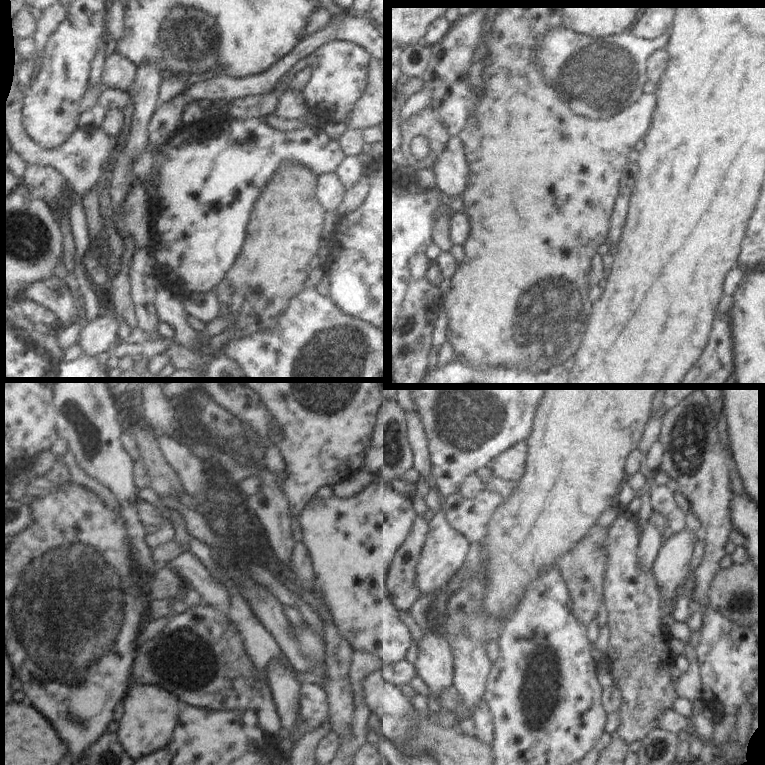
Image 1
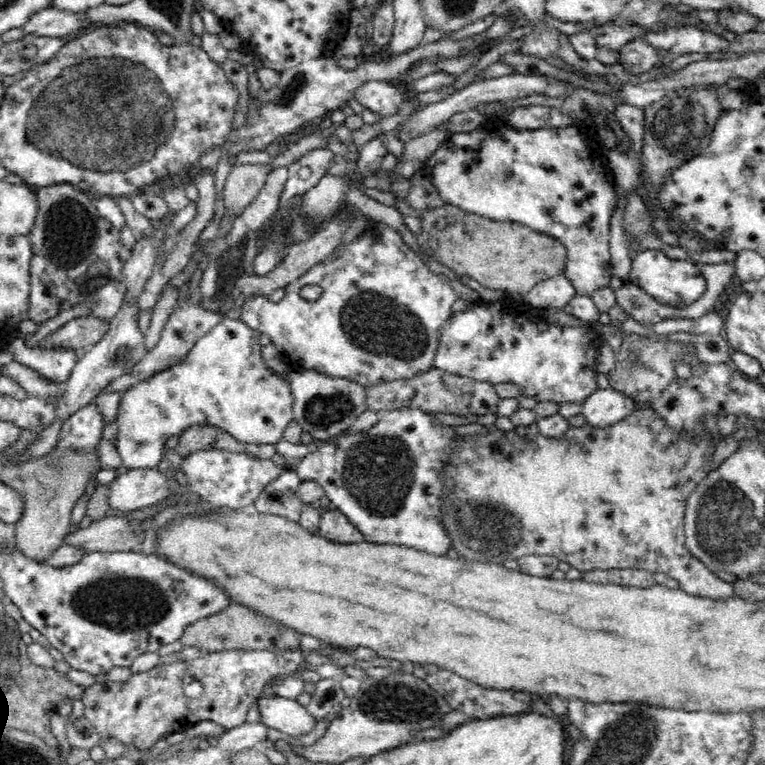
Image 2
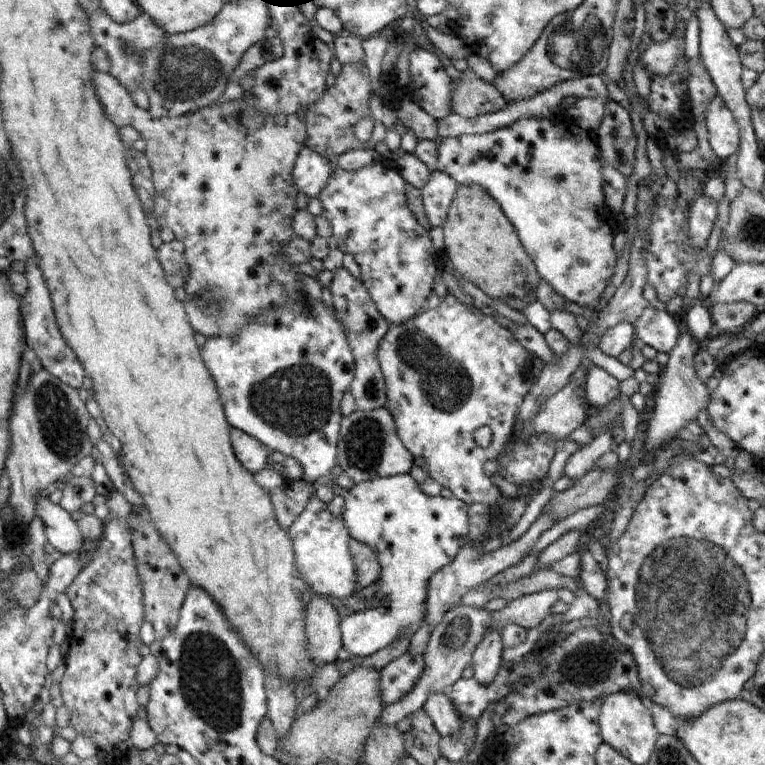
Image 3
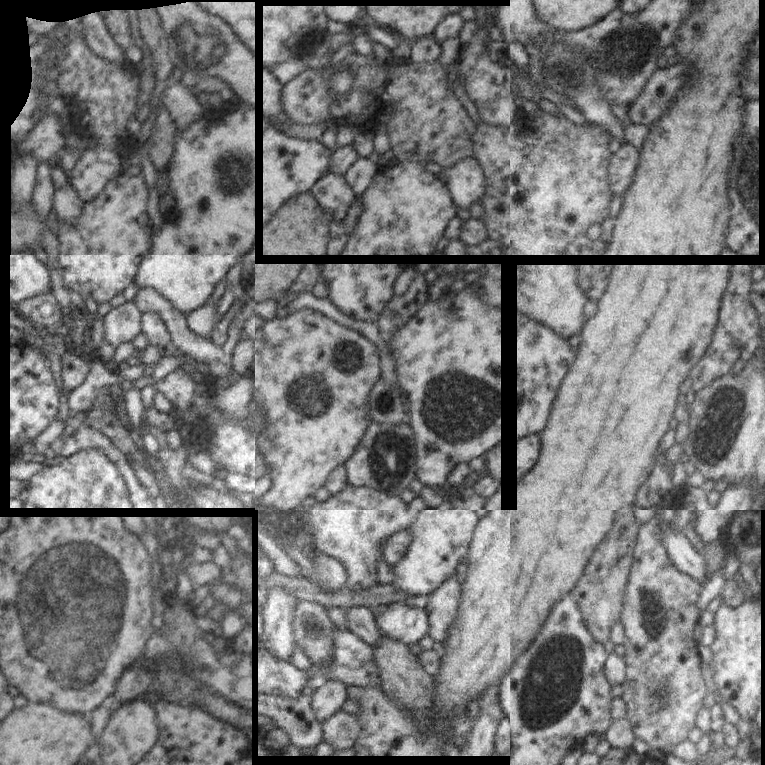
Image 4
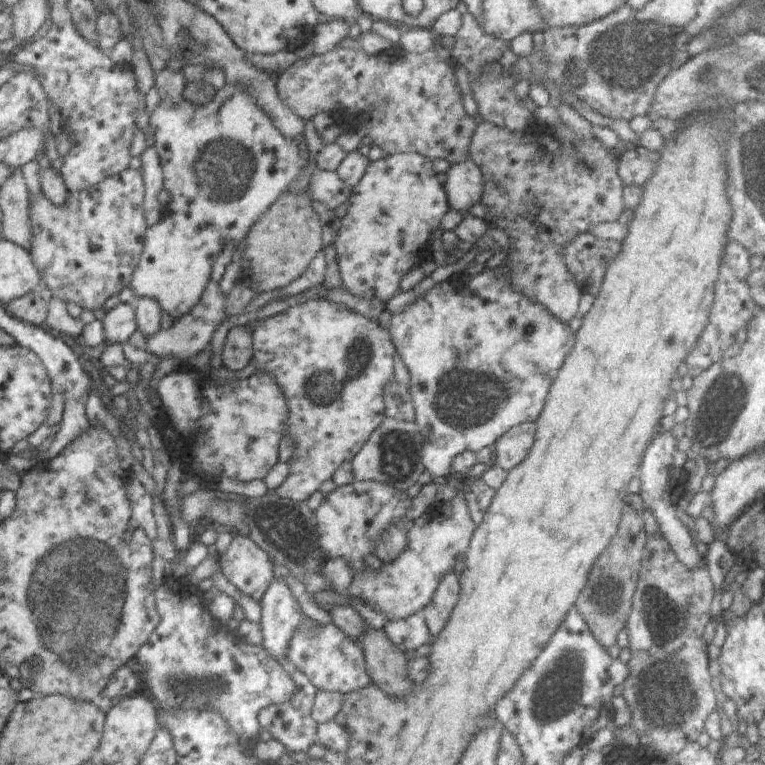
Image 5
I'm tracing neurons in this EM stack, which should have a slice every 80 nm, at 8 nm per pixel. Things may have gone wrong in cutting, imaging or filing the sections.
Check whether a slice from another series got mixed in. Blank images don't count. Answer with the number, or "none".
none

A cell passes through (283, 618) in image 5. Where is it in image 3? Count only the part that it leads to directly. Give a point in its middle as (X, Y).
(486, 659)

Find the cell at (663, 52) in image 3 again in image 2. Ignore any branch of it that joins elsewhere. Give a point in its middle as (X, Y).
(637, 58)

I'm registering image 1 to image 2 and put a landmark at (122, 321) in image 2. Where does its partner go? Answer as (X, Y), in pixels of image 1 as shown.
(278, 627)

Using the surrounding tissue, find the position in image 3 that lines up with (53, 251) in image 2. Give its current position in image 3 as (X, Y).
(571, 682)

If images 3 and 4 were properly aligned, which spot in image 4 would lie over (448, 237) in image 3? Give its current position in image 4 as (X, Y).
(324, 242)

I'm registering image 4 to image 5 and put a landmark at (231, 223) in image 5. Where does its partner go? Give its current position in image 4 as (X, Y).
(241, 224)

